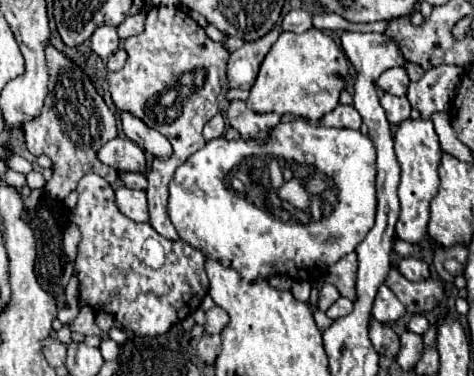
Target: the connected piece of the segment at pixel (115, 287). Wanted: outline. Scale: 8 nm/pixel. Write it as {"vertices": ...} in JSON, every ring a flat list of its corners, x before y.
{"vertices":[[85,174,77,192,79,202,71,218,81,230,75,260,81,302,93,310,113,314,119,326,139,336,163,334,171,324,201,306,209,286,201,250,181,238,167,240,159,236,149,222,133,222,123,216,115,206,111,184,97,174]]}

